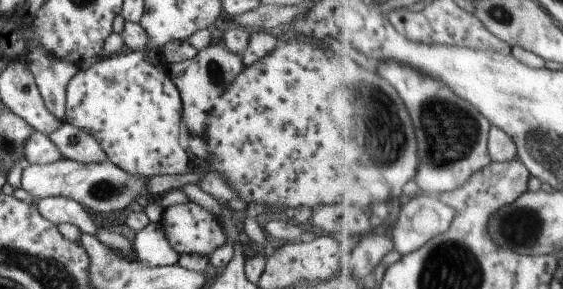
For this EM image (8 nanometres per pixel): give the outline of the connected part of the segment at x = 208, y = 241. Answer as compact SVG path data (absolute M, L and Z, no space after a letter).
M190 200L165 208L160 225L168 243L178 255L209 257L226 240L216 217Z

